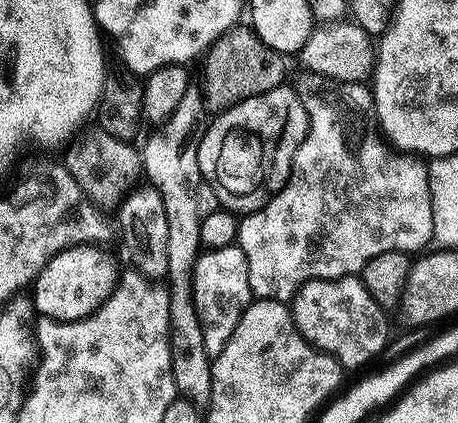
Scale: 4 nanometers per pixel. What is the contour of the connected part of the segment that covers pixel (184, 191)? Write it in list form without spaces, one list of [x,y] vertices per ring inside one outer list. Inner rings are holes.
[[[192,85],[185,89],[185,97],[181,97],[181,101],[177,104],[177,109],[173,109],[173,113],[166,121],[147,139],[147,144],[141,147],[143,157],[143,172],[145,179],[150,186],[157,189],[157,193],[161,193],[161,201],[165,201],[165,218],[169,221],[169,269],[167,270],[167,278],[165,280],[166,286],[171,286],[171,300],[168,301],[167,307],[165,305],[165,315],[168,319],[171,318],[171,343],[169,342],[169,358],[171,361],[171,381],[175,385],[176,392],[180,396],[191,400],[196,405],[207,405],[211,402],[211,364],[213,362],[212,356],[207,355],[205,349],[205,337],[202,336],[202,323],[198,319],[197,305],[194,303],[194,289],[193,289],[193,277],[195,276],[195,263],[199,260],[201,254],[201,221],[203,216],[200,215],[197,209],[197,189],[199,184],[203,182],[203,174],[199,168],[199,162],[197,161],[197,149],[199,148],[199,142],[203,136],[203,132],[206,131],[209,122],[209,112],[207,106],[203,104],[203,93],[198,86]]]

